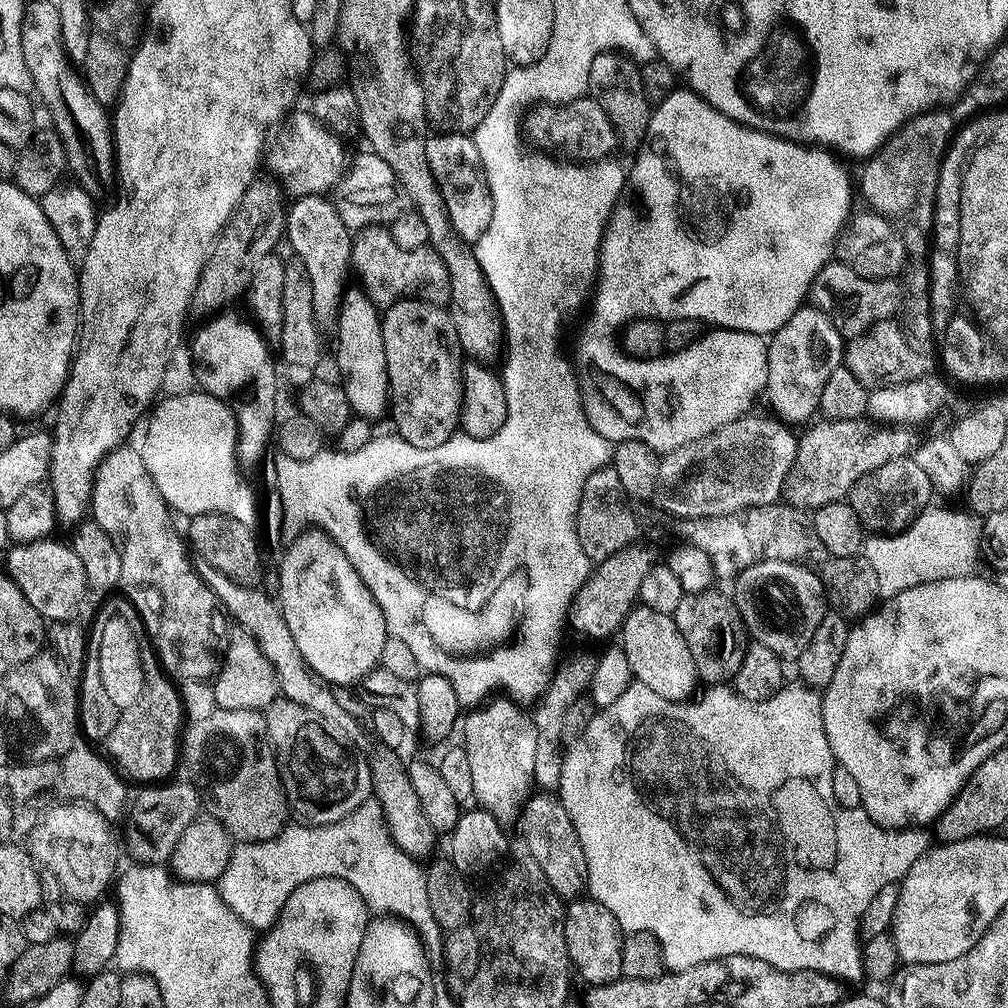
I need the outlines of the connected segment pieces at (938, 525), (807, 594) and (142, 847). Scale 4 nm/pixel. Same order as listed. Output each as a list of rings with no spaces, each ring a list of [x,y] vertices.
[[[929,506],[917,516],[916,521],[902,532],[893,534],[872,534],[865,539],[862,556],[870,562],[878,577],[881,597],[897,596],[902,590],[912,588],[916,584],[938,582],[942,578],[962,578],[971,576],[977,571],[976,563],[982,560],[982,540],[972,529],[972,524],[962,512],[952,508],[936,508]]]
[[[764,560],[741,573],[734,581],[734,588],[737,588],[734,603],[744,620],[747,635],[755,643],[766,646],[766,650],[774,650],[774,654],[778,654],[785,662],[794,662],[799,658],[810,638],[814,638],[814,630],[818,630],[818,622],[822,622],[826,611],[824,586],[815,572],[800,564]]]
[[[191,782],[172,783],[141,787],[140,793],[137,796],[135,793],[131,801],[130,811],[127,813],[128,821],[124,824],[124,836],[122,832],[122,844],[123,847],[124,844],[128,847],[129,854],[133,856],[131,859],[135,863],[167,865],[171,861],[174,846],[178,844],[178,838],[182,838],[186,826],[190,826],[190,822],[198,818],[202,805],[196,785]]]

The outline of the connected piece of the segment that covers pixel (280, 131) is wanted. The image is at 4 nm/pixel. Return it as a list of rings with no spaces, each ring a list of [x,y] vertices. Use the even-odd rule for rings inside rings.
[[[311,111],[295,112],[275,129],[276,137],[271,137],[266,148],[266,168],[268,164],[289,197],[323,196],[337,187],[346,170],[341,137],[329,132]]]

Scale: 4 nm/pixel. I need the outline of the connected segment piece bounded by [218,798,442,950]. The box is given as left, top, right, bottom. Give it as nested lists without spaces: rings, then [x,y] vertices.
[[[369,798],[366,802],[362,802],[362,806],[358,806],[358,810],[354,810],[346,818],[342,818],[338,822],[333,824],[314,824],[307,825],[303,822],[289,823],[276,837],[272,840],[263,840],[257,844],[246,844],[243,842],[237,843],[233,847],[230,854],[230,860],[226,862],[226,870],[222,870],[220,879],[218,881],[218,891],[222,902],[226,904],[234,915],[241,920],[244,924],[248,925],[253,930],[267,930],[275,924],[278,917],[280,917],[280,911],[282,906],[286,902],[286,898],[290,898],[290,894],[294,894],[294,890],[298,890],[298,886],[302,886],[308,880],[314,878],[326,878],[327,876],[333,876],[334,878],[342,878],[346,882],[350,882],[350,886],[354,886],[354,890],[358,890],[358,894],[362,897],[365,904],[369,909],[376,914],[395,914],[404,923],[412,925],[412,929],[416,931],[420,941],[424,943],[425,949],[433,950],[432,948],[439,949],[442,944],[442,929],[438,926],[438,922],[434,922],[434,914],[430,911],[430,898],[426,898],[426,872],[422,867],[419,868],[417,861],[411,856],[407,856],[405,852],[401,851],[399,847],[392,841],[392,836],[388,833],[388,828],[384,825],[384,815],[382,814],[382,806],[374,798]]]

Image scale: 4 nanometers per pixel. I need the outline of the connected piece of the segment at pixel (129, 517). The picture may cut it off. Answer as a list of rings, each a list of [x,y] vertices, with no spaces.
[[[128,447],[114,449],[100,463],[100,470],[96,473],[96,481],[92,487],[91,519],[95,520],[98,526],[102,526],[102,530],[106,530],[110,538],[114,538],[118,554],[122,554],[124,580],[137,584],[140,588],[153,588],[160,595],[160,629],[154,632],[154,643],[164,671],[176,682],[211,681],[214,674],[220,670],[222,649],[230,635],[229,617],[214,590],[200,576],[197,565],[192,565],[193,557],[190,555],[189,545],[181,533],[181,537],[176,533],[176,528],[172,525],[173,513],[162,498],[154,478],[150,478],[146,462],[142,462],[135,447]]]

